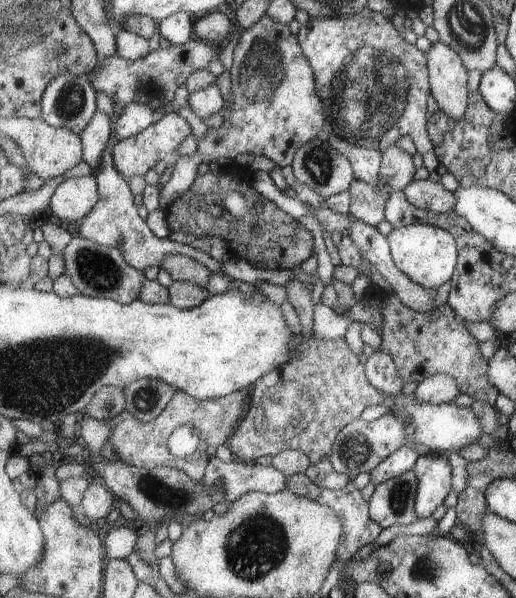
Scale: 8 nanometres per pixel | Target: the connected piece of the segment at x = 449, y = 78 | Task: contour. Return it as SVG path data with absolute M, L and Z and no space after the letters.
M437 41L427 53L431 94L439 109L453 120L461 120L468 111L468 70L462 58L450 46Z

